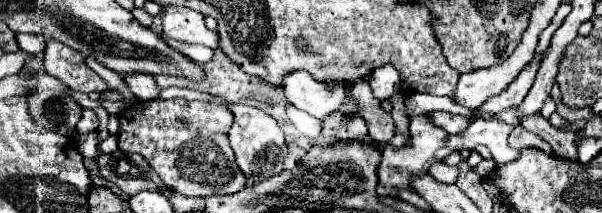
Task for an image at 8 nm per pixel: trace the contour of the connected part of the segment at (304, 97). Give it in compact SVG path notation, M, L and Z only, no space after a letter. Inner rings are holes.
M304 70L288 72L280 88L296 108L312 114L314 118L324 118L334 110L342 110L344 114L356 110L354 98L348 90L342 88L328 90L322 82L316 82L316 78L308 76L308 72Z

